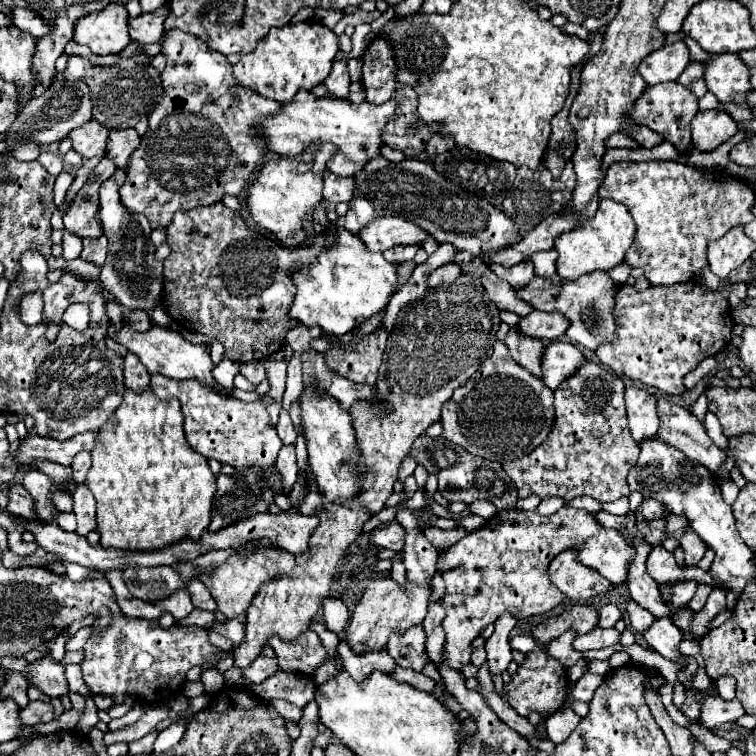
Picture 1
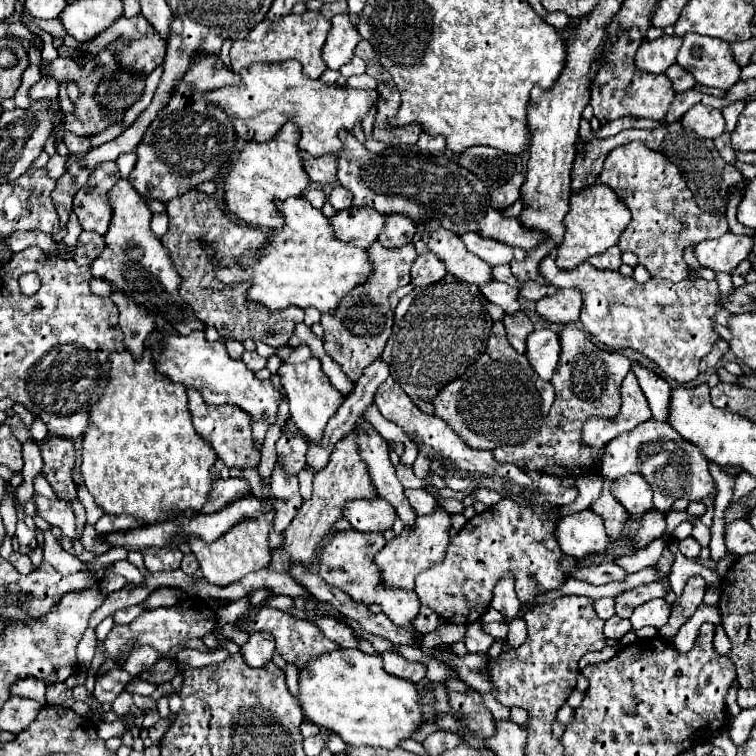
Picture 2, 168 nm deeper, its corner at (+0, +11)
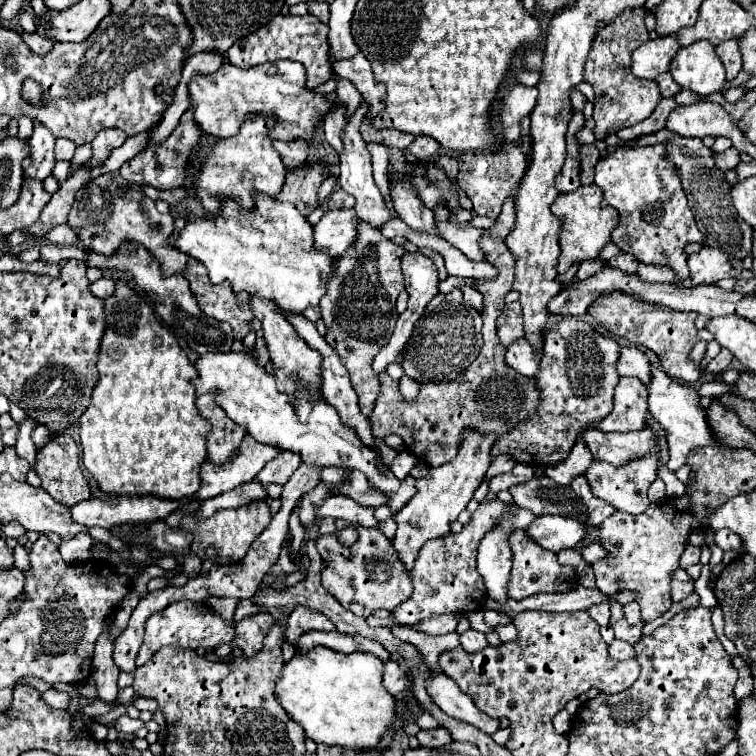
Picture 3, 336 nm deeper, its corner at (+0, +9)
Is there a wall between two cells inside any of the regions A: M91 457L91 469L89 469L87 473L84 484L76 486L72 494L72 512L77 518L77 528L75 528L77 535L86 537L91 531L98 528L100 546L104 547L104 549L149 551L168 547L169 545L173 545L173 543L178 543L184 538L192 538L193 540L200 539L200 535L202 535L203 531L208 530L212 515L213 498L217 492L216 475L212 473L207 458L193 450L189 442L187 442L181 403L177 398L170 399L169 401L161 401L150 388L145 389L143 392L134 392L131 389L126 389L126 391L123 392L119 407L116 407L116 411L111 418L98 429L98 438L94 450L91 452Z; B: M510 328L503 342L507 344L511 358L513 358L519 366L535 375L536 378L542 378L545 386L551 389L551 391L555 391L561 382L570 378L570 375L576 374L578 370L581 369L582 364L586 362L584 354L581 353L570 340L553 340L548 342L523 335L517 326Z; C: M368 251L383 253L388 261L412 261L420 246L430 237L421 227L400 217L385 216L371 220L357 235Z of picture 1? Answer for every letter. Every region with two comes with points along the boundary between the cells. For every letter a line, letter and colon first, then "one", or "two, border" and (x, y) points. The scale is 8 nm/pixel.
A: two, border (83, 484), (90, 491), (95, 502), (96, 527)
B: two, border (545, 341), (541, 354), (542, 377)
C: two, border (420, 245), (415, 243), (398, 244), (382, 252)

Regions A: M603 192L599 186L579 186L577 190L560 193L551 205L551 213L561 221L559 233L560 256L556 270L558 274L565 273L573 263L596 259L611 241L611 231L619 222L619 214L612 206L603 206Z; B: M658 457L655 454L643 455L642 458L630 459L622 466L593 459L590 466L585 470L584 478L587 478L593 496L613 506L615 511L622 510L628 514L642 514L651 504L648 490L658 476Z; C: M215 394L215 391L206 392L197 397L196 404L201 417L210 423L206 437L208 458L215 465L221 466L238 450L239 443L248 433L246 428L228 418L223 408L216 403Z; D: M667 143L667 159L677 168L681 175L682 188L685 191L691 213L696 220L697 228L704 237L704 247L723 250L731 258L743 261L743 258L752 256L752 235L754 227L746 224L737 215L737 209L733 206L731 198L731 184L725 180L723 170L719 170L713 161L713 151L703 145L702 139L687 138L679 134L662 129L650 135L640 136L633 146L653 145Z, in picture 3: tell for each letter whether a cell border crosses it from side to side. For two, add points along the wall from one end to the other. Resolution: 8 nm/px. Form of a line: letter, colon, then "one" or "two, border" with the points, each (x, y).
A: one
B: one
C: one
D: one

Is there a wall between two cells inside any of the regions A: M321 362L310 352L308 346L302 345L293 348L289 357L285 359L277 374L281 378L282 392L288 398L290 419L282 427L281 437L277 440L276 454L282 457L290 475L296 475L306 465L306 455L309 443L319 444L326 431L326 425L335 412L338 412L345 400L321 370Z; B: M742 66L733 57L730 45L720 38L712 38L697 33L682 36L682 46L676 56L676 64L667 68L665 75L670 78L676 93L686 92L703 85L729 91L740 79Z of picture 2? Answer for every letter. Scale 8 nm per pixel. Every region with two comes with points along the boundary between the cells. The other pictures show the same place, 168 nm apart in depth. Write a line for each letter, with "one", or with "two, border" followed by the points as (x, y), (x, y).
A: two, border (290, 419), (299, 430), (310, 442)
B: two, border (676, 64), (682, 65), (699, 85)

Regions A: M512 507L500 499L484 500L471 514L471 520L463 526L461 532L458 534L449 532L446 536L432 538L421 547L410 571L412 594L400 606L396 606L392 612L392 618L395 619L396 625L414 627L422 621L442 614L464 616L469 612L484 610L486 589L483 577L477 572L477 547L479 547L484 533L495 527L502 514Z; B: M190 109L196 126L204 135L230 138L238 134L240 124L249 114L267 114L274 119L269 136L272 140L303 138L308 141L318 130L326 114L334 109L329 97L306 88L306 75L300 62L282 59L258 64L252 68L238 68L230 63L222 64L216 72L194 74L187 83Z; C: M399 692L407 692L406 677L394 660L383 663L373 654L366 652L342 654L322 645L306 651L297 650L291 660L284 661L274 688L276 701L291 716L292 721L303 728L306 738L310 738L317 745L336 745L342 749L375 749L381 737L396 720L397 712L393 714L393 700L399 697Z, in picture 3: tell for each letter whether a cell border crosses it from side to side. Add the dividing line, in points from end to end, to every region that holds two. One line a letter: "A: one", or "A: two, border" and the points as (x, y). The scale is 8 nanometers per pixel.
A: one
B: one
C: two, border (384, 663), (382, 665), (381, 685), (389, 694), (395, 697)

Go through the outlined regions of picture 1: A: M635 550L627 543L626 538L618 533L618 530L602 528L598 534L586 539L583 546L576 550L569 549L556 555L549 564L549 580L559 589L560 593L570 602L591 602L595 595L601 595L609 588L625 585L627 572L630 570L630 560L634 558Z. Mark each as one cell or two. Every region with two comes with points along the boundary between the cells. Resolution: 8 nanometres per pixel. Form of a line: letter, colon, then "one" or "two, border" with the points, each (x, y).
A: two, border (576, 550), (575, 557), (580, 562), (596, 570), (613, 586)

